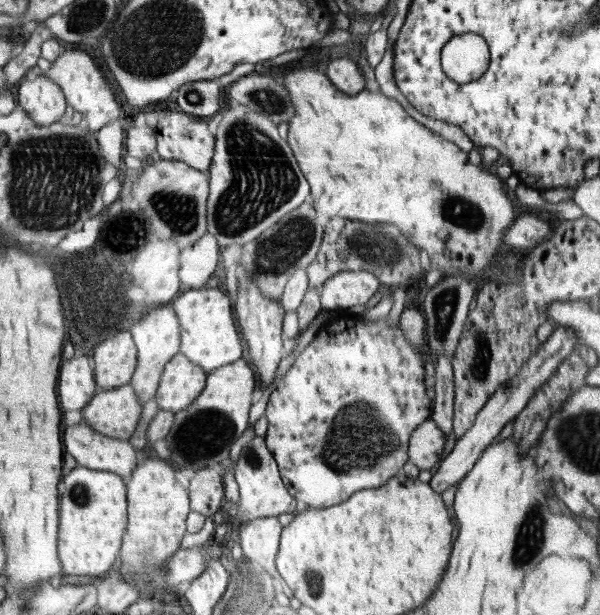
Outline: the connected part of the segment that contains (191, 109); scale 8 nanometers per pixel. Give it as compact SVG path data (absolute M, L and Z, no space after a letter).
M214 80L186 83L175 94L180 111L210 119L220 111L220 86Z

